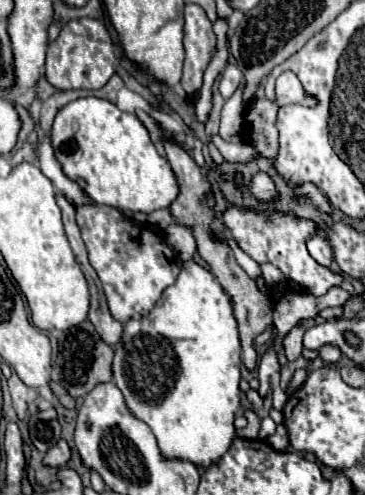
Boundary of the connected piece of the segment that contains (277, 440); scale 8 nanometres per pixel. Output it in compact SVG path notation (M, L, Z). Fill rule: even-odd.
M277 425L277 431L273 435L269 435L267 441L271 443L271 447L275 451L287 451L289 449L289 437L287 437L285 425Z

